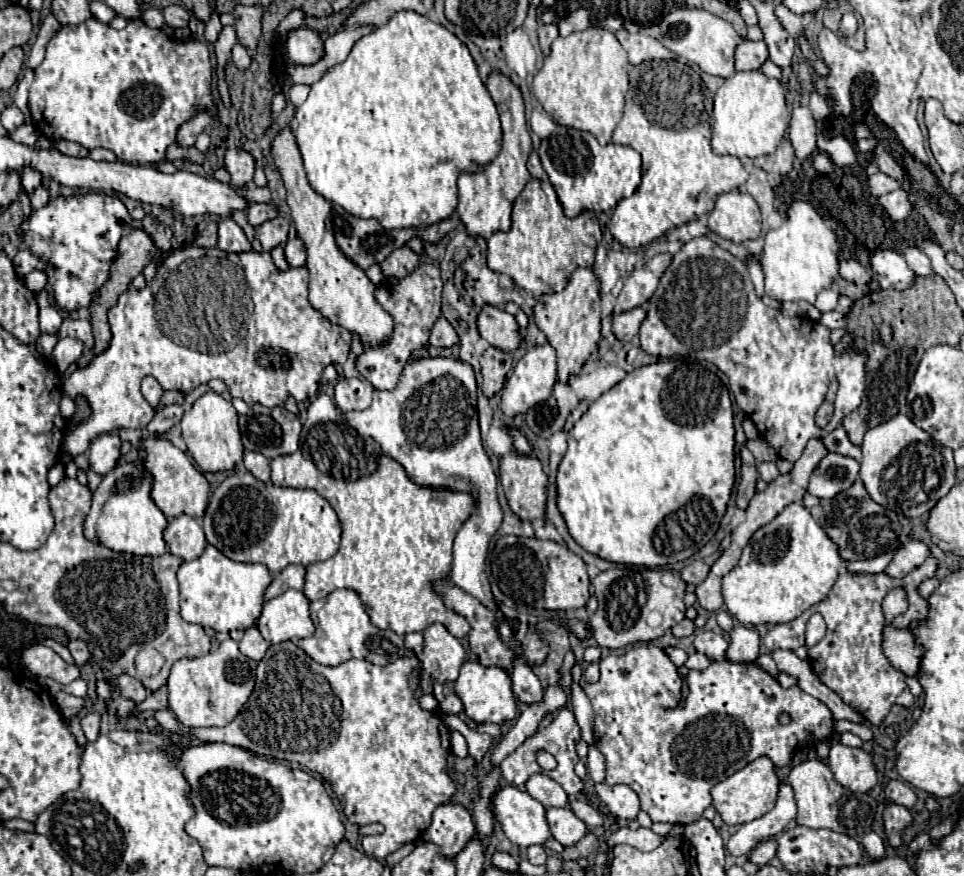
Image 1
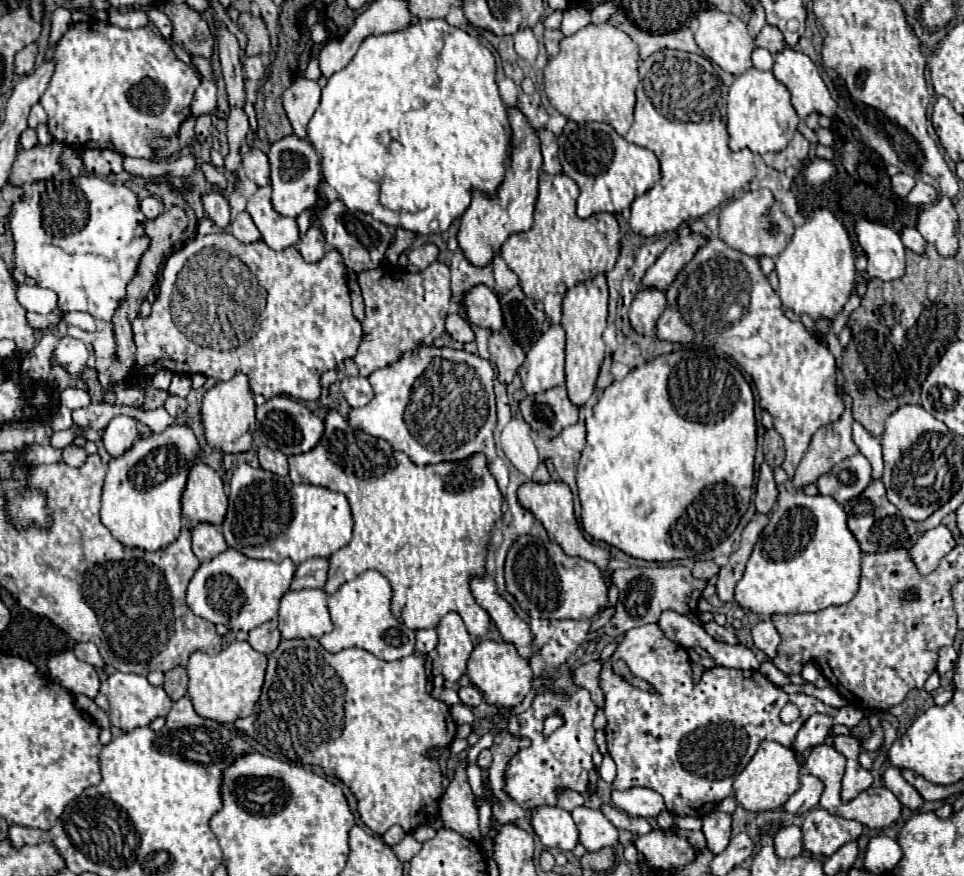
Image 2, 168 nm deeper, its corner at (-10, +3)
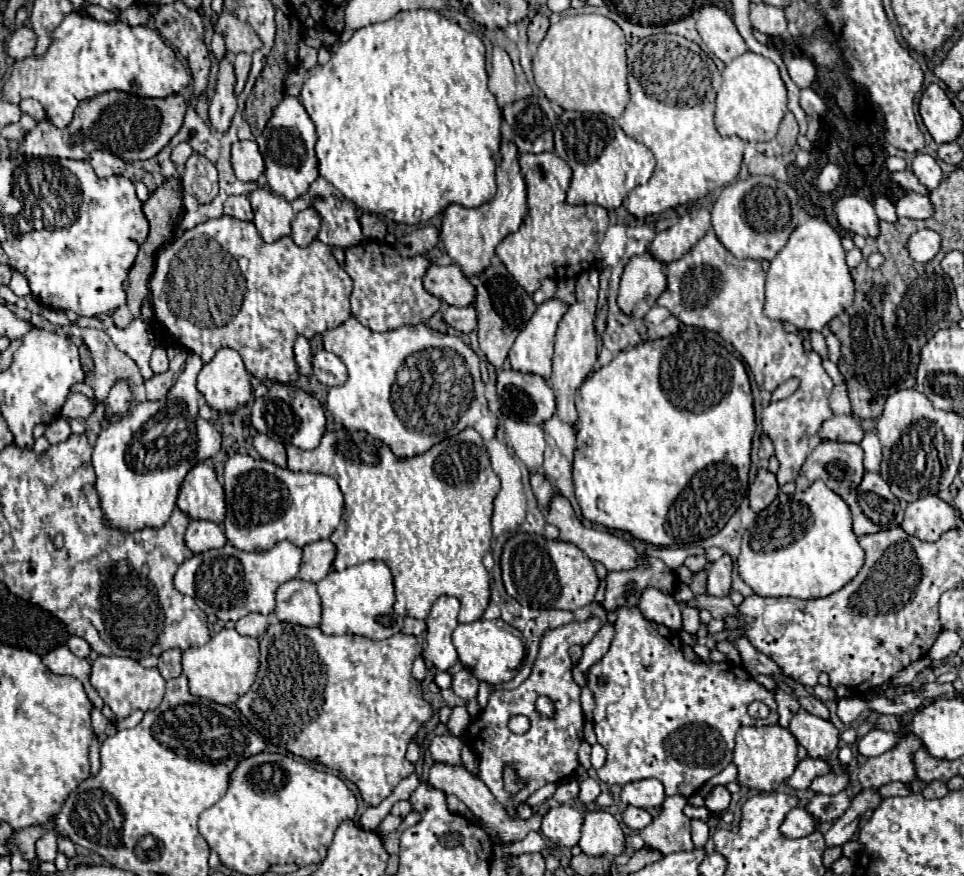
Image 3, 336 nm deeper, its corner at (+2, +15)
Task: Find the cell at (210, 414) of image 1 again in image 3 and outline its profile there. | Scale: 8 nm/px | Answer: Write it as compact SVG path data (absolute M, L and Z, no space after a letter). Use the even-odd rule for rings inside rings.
M222 347L198 373L198 391L216 411L232 413L252 397L250 375L238 351Z

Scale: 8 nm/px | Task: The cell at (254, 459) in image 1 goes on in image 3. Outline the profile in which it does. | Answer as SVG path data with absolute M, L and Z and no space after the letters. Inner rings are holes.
M256 435L254 437L254 447L260 453L262 459L276 463L278 467L286 467L286 449L282 443L270 439L268 435Z

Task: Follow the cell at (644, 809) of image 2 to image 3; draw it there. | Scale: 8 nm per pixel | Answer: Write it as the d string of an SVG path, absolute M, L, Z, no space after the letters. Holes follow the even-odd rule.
M642 779L622 787L622 801L634 807L642 809L662 807L664 799L666 799L664 785L658 779Z

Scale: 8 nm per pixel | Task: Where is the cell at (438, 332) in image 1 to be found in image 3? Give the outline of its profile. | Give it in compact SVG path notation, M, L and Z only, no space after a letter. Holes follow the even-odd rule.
M468 305L468 307L448 307L444 311L444 321L454 327L456 331L462 331L462 333L472 333L478 325L478 319L476 319L476 309L474 305Z

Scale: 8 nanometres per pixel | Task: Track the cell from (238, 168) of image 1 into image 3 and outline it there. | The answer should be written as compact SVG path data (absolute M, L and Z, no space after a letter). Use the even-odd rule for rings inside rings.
M238 141L232 145L232 167L240 181L256 181L264 173L264 159L256 141Z

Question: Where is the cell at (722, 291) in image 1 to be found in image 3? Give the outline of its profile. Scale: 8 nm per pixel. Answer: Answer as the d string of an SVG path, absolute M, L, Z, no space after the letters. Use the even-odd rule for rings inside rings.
M712 231L706 233L682 259L668 263L666 275L668 287L658 297L658 305L670 309L670 313L682 323L716 331L722 339L732 343L754 373L754 381L760 389L774 391L790 377L800 379L800 387L788 399L770 403L762 411L764 433L774 443L780 461L780 471L776 473L778 483L782 487L784 483L794 481L808 455L810 439L818 433L820 425L832 417L828 391L834 383L824 371L822 359L814 351L804 351L802 339L796 333L784 331L782 323L772 321L762 313L766 275L760 263L752 259L736 261Z

